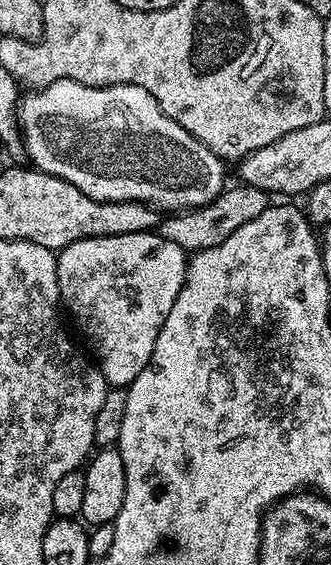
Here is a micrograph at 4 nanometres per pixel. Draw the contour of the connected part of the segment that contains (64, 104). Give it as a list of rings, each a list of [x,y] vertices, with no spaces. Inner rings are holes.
[[[62,78],[48,86],[40,86],[22,95],[19,103],[19,128],[23,132],[23,148],[26,157],[31,157],[32,167],[44,170],[47,174],[57,176],[85,192],[85,196],[93,196],[98,202],[146,202],[147,205],[158,208],[163,212],[182,212],[193,210],[196,206],[207,206],[217,195],[222,194],[225,189],[223,183],[224,159],[219,158],[201,140],[197,140],[177,120],[165,116],[161,104],[145,88],[133,84],[121,84],[120,86],[90,86],[81,84],[77,80]]]

